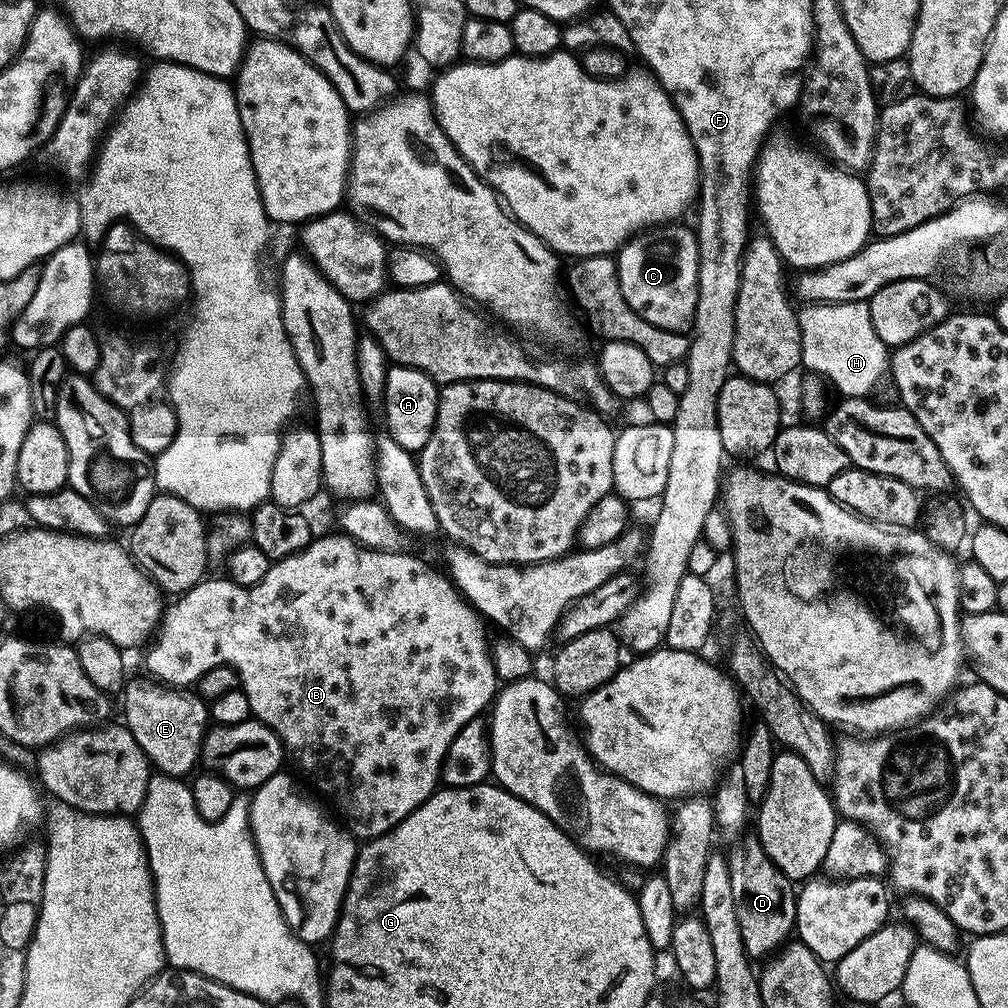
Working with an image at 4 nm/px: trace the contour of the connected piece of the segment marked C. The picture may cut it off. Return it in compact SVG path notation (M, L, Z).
M684 222L653 226L631 236L614 256L622 298L646 322L662 330L687 333L696 320L700 243Z

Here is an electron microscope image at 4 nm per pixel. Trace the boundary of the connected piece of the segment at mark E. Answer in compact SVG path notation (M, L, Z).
M136 680L123 689L123 723L134 734L138 746L148 755L148 763L157 773L184 778L201 759L204 734L210 727L210 708L199 695L159 682L143 684Z

